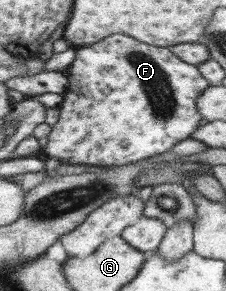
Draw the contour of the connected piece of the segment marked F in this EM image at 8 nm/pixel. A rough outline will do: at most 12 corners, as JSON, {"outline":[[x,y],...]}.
{"outline":[[168,47],[75,48],[41,149],[131,164],[195,131],[209,86]]}

